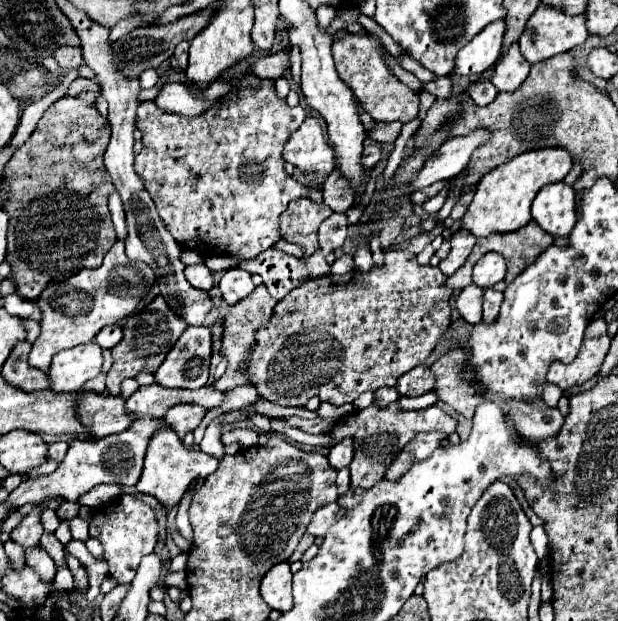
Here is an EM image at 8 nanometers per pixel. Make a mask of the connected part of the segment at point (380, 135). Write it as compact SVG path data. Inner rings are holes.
M376 122L374 130L370 132L370 138L376 142L382 142L382 144L392 144L398 138L400 130L402 130L402 122L390 122L390 124Z

